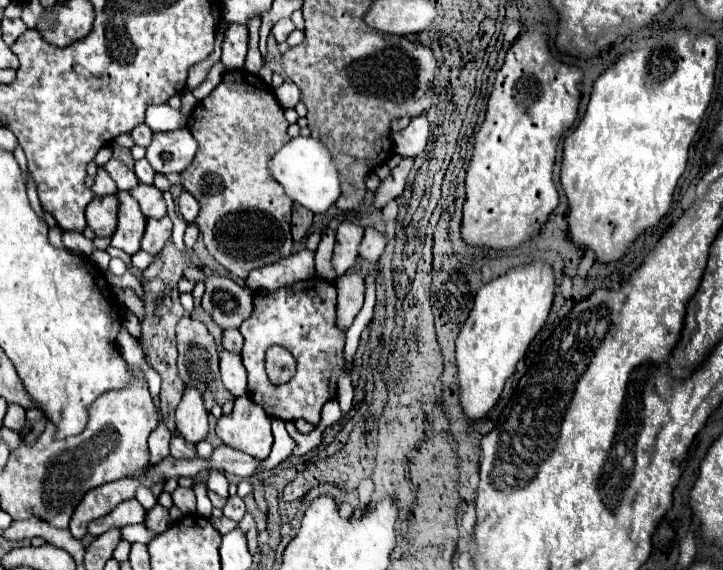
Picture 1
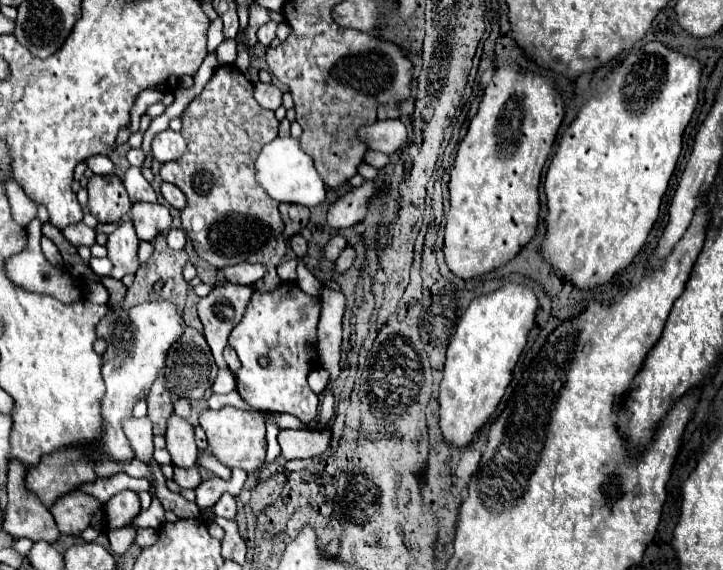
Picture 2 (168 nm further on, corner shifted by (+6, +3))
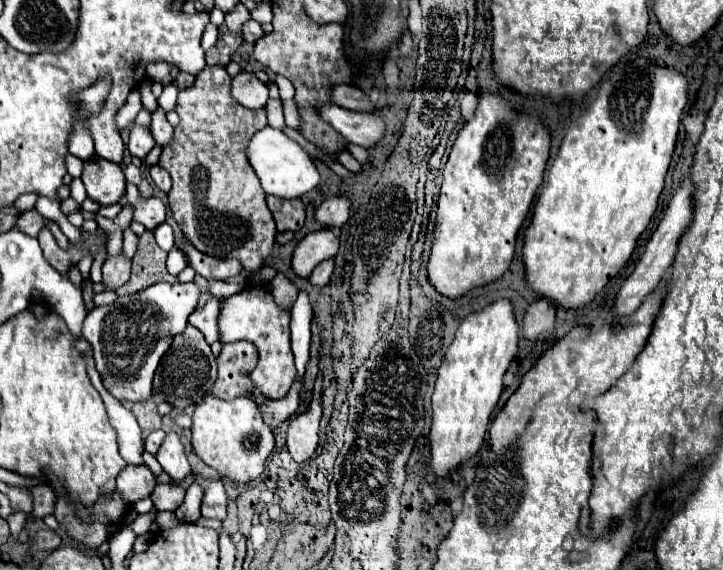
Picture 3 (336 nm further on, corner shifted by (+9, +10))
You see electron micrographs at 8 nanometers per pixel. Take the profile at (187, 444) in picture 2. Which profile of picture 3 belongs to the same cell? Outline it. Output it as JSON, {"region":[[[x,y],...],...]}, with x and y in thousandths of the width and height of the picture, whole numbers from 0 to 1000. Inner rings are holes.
{"region":[[[243,758],[230,761],[221,789],[216,793],[216,807],[221,811],[227,828],[238,835],[241,846],[249,846],[263,832],[263,814],[254,793],[254,779],[249,775],[249,761]]]}

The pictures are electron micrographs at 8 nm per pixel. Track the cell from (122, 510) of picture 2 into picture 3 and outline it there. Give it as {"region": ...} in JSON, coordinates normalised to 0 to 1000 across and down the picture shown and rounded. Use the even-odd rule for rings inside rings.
{"region":[[[174,818],[160,842],[160,863],[177,881],[207,870],[216,853],[216,835],[205,818]]]}

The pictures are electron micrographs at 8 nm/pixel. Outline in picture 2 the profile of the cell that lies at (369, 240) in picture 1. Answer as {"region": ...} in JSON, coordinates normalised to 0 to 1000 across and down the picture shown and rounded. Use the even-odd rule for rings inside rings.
{"region":[[[480,433],[472,447],[469,447],[469,454],[463,458],[463,465],[461,465],[461,475],[466,479],[466,482],[472,482],[472,479],[477,479],[485,465],[488,465],[488,454],[491,454],[491,437],[488,433]]]}

